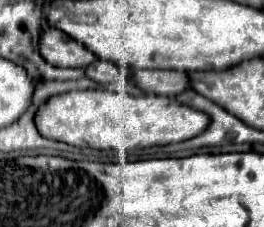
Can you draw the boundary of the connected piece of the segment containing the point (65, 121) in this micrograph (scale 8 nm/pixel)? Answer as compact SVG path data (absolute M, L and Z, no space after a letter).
M88 89L88 91L70 91L64 95L52 97L46 105L40 107L36 113L36 127L44 137L64 141L74 147L94 147L94 149L114 149L114 151L130 151L136 147L154 147L154 145L168 145L168 143L180 143L188 141L204 129L208 129L208 115L178 103L176 99L160 97L160 95L128 95L128 93L116 93L116 91L100 91L100 89Z

